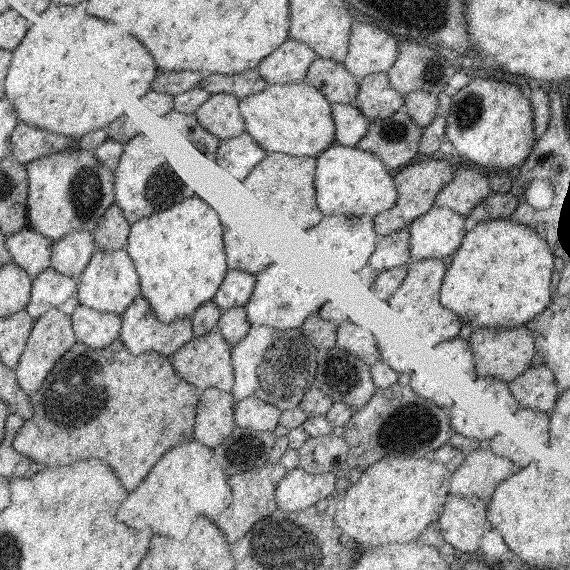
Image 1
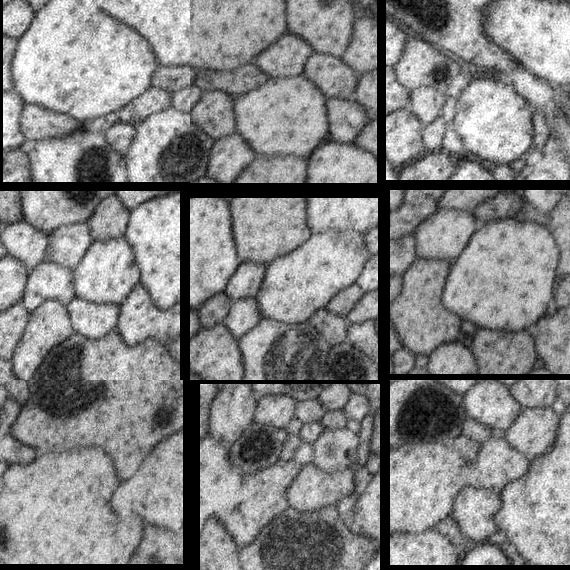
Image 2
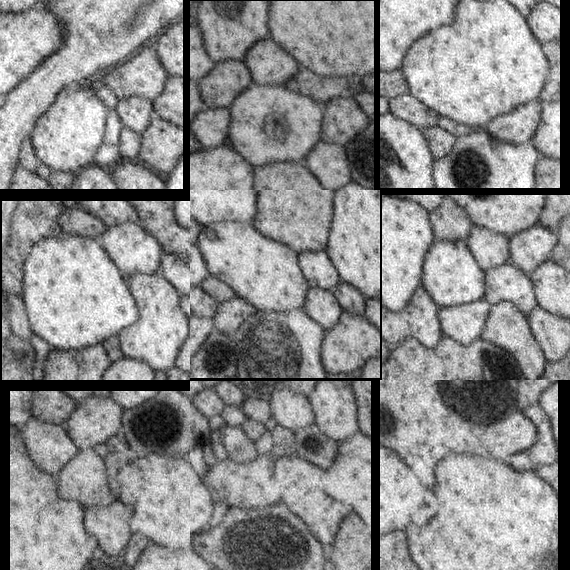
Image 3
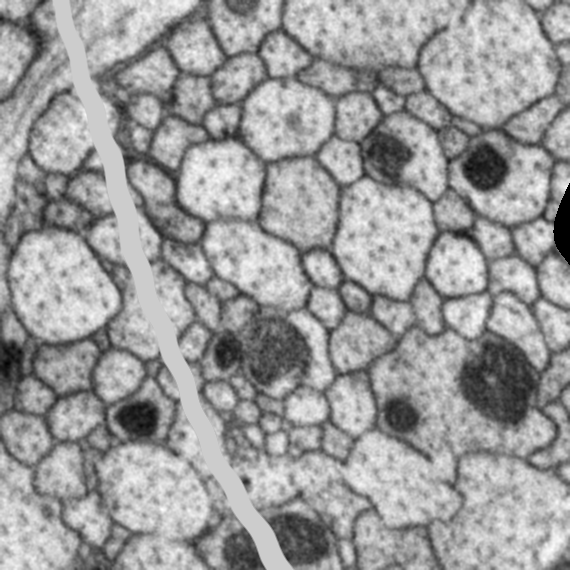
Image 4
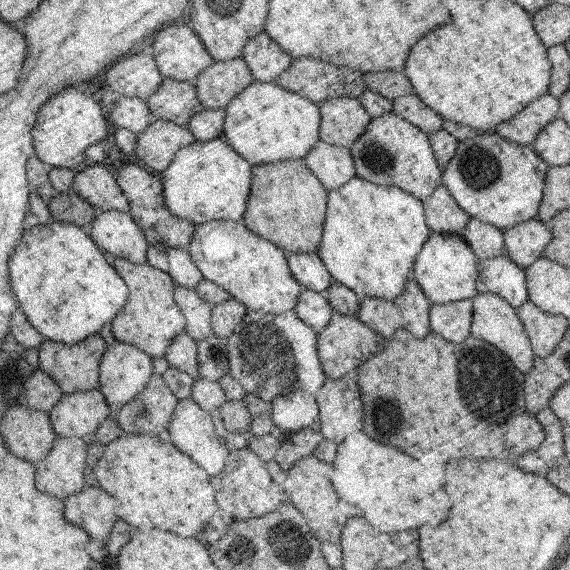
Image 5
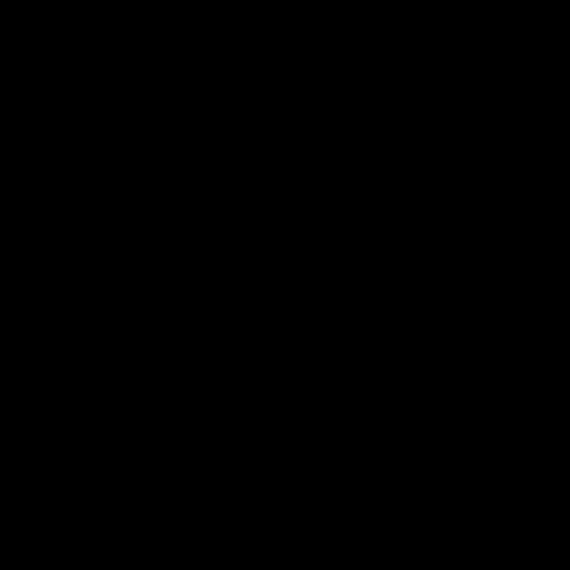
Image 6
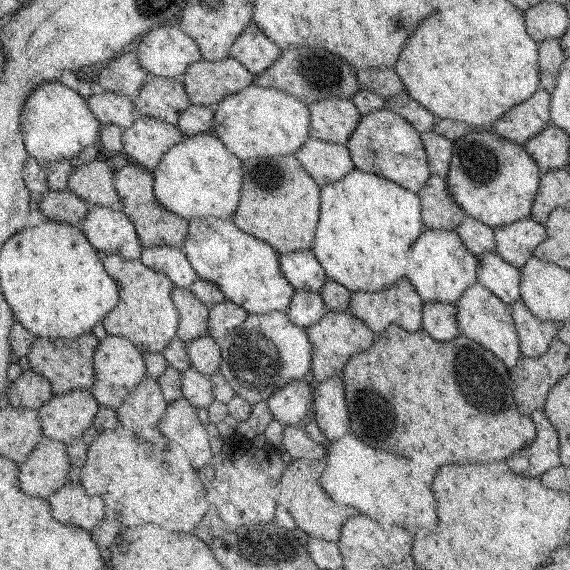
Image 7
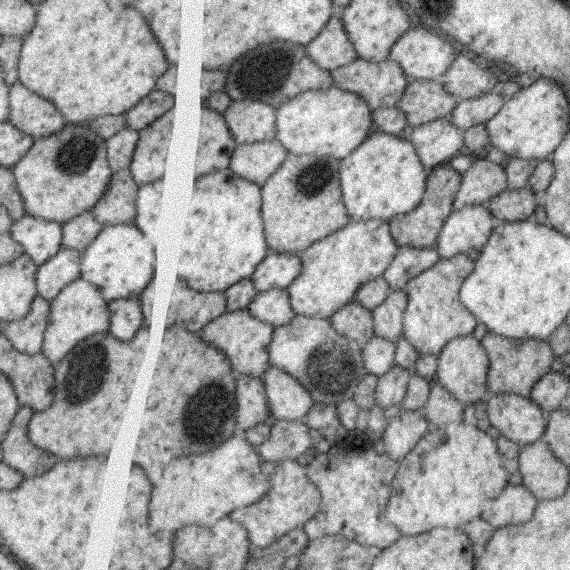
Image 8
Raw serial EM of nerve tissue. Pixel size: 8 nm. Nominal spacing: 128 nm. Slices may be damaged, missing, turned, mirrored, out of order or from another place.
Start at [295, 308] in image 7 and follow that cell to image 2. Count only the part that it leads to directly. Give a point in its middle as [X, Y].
[243, 314]

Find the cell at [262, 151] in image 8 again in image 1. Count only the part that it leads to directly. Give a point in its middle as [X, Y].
[236, 156]

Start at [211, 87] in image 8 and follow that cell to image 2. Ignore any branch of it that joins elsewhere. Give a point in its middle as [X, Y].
[171, 78]

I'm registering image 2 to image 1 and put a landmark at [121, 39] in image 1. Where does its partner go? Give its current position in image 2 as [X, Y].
[121, 33]

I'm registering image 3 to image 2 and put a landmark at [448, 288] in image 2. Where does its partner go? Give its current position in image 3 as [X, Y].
[133, 305]

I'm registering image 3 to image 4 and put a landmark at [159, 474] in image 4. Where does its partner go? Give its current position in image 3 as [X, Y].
[176, 482]

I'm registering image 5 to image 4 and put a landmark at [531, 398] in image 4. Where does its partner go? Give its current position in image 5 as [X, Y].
[521, 402]

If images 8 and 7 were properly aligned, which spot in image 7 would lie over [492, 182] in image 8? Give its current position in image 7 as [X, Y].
[82, 181]

